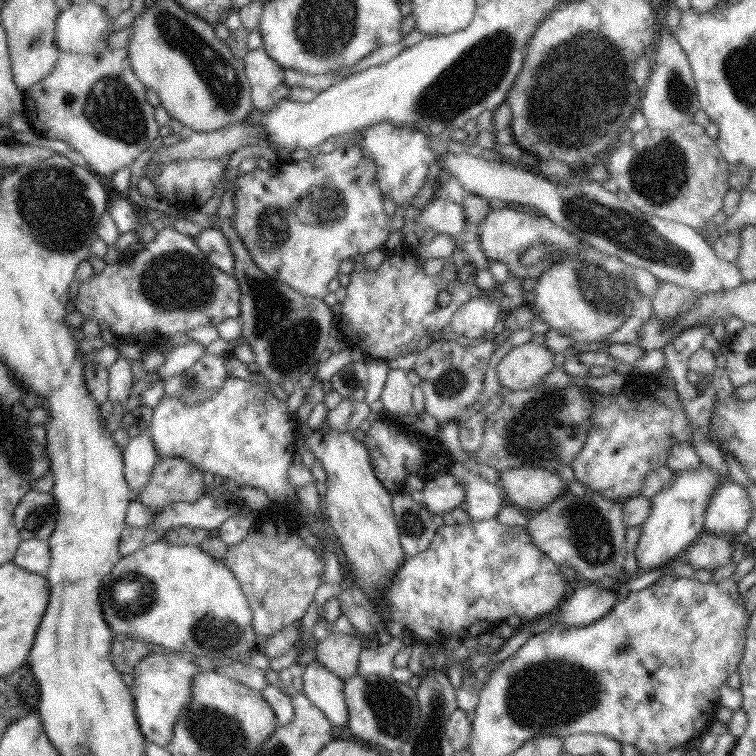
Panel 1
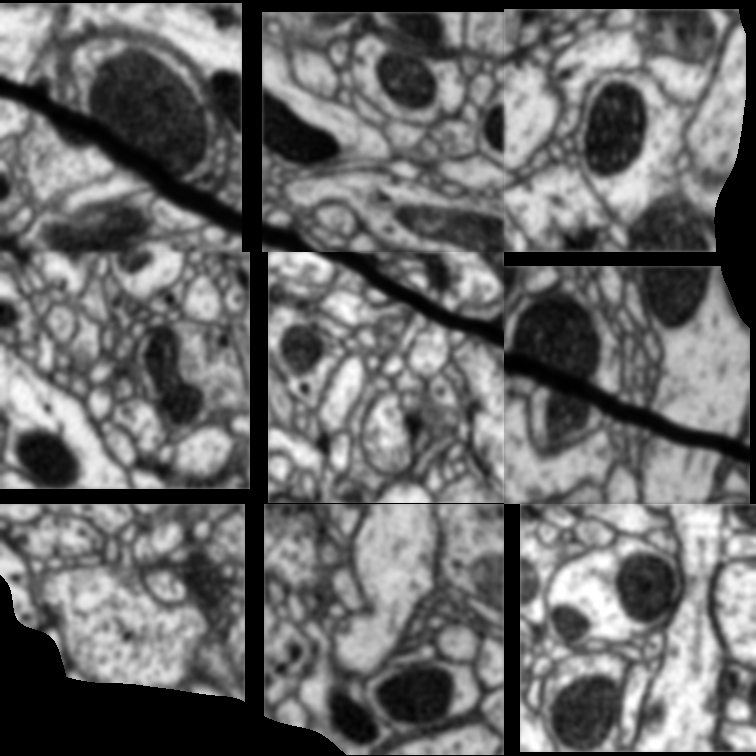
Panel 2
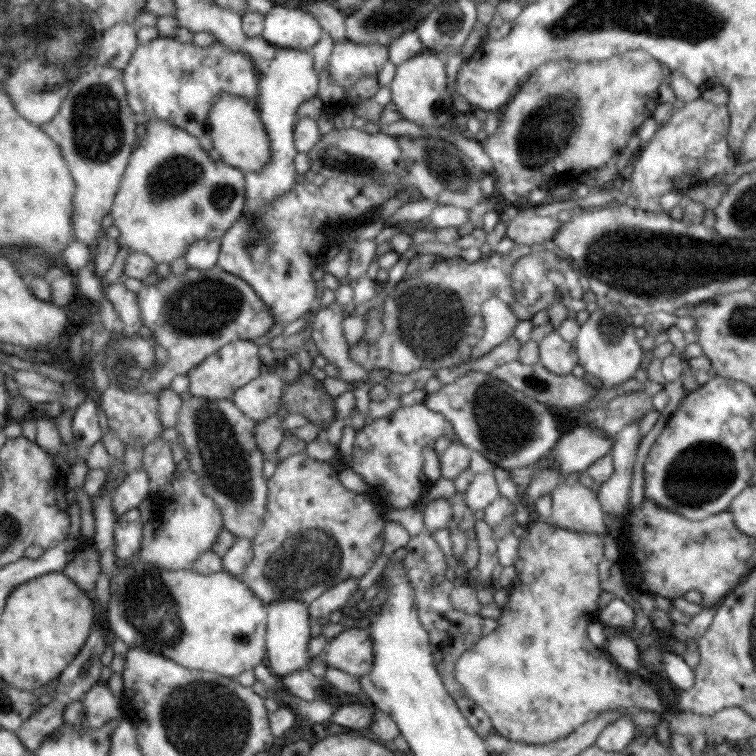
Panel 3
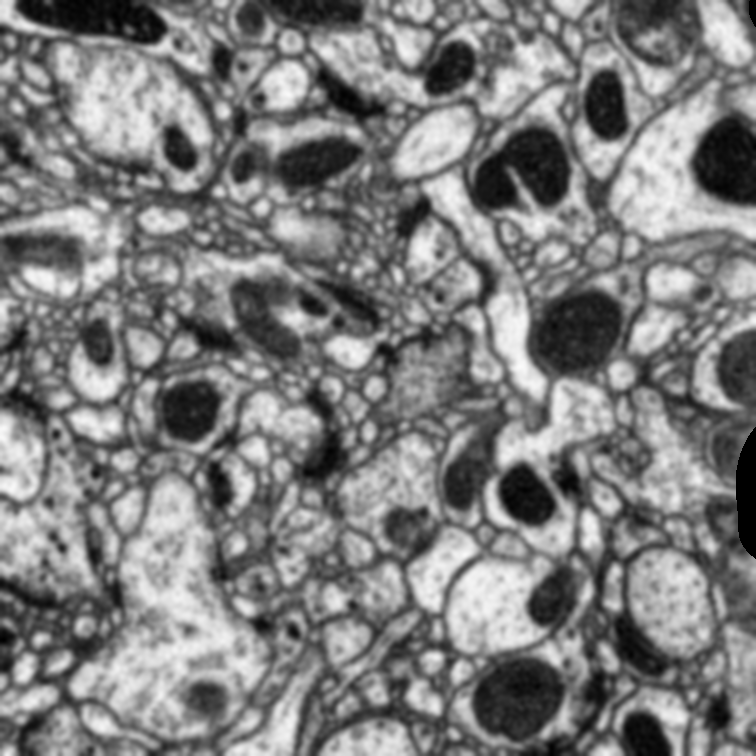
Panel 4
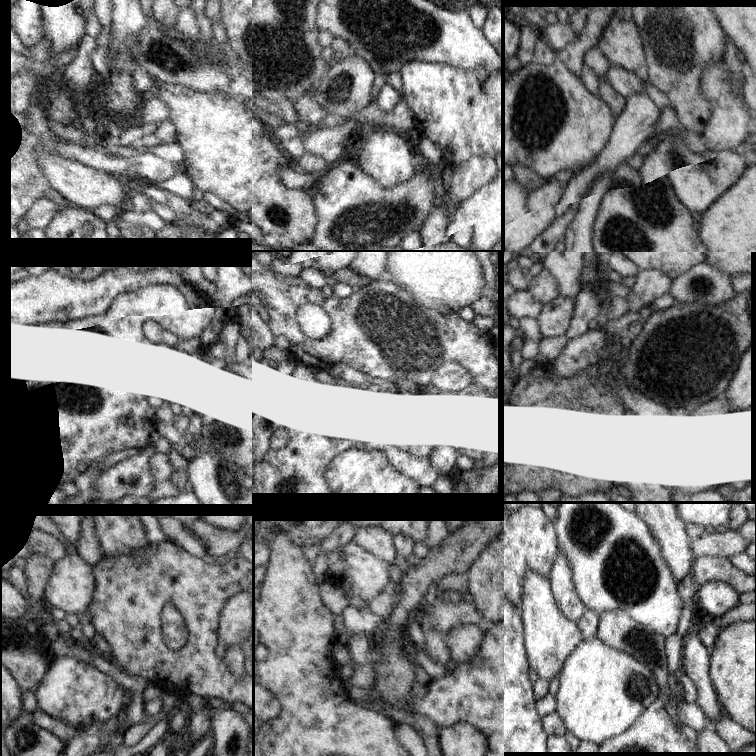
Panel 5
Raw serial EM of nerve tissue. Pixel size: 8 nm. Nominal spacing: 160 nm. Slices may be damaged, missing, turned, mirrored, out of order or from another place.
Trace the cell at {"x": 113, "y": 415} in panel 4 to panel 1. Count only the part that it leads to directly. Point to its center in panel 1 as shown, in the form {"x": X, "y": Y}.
{"x": 442, "y": 494}

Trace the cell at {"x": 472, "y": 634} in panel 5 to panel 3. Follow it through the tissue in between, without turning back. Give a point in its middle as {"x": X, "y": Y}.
{"x": 332, "y": 602}

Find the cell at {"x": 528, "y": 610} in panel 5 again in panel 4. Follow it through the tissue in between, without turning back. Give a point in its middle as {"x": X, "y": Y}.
{"x": 429, "y": 573}

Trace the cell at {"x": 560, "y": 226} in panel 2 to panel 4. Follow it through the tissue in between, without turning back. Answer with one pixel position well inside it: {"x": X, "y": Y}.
{"x": 528, "y": 173}

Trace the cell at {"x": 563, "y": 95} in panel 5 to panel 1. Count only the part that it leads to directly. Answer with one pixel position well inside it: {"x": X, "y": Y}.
{"x": 82, "y": 29}

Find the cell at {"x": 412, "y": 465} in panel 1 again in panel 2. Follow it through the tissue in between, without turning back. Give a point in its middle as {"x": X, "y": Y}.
{"x": 389, "y": 437}

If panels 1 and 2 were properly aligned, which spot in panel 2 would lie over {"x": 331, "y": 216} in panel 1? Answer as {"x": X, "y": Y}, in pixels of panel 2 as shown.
{"x": 427, "y": 231}

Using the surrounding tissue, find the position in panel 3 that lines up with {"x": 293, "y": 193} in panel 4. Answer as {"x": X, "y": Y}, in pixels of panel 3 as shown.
{"x": 413, "y": 211}

